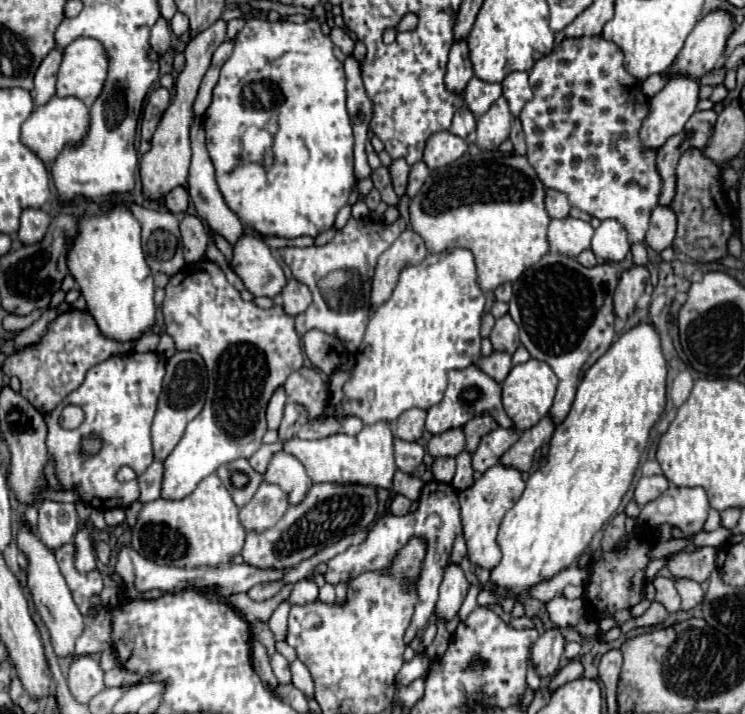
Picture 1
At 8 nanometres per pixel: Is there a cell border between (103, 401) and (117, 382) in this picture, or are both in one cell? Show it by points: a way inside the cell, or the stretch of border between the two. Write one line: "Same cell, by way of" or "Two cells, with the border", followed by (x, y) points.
Same cell, by way of (113, 392)

